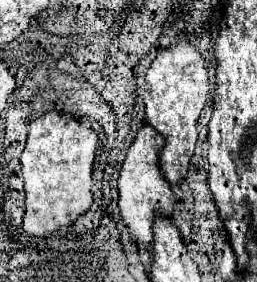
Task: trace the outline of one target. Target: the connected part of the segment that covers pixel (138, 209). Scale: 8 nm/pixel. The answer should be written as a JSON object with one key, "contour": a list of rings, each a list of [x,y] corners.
{"contour":[[[150,124],[142,126],[140,132],[136,134],[134,142],[126,150],[126,158],[122,162],[122,170],[120,170],[120,178],[118,178],[118,194],[120,194],[118,204],[120,204],[122,218],[128,226],[134,242],[142,244],[148,250],[150,250],[150,242],[152,242],[154,214],[160,210],[162,214],[172,216],[174,206],[176,206],[176,198],[170,190],[170,184],[166,182],[166,178],[162,176],[162,172],[158,168],[158,150],[162,146],[164,146],[164,136],[158,134],[158,130],[154,130]]]}

